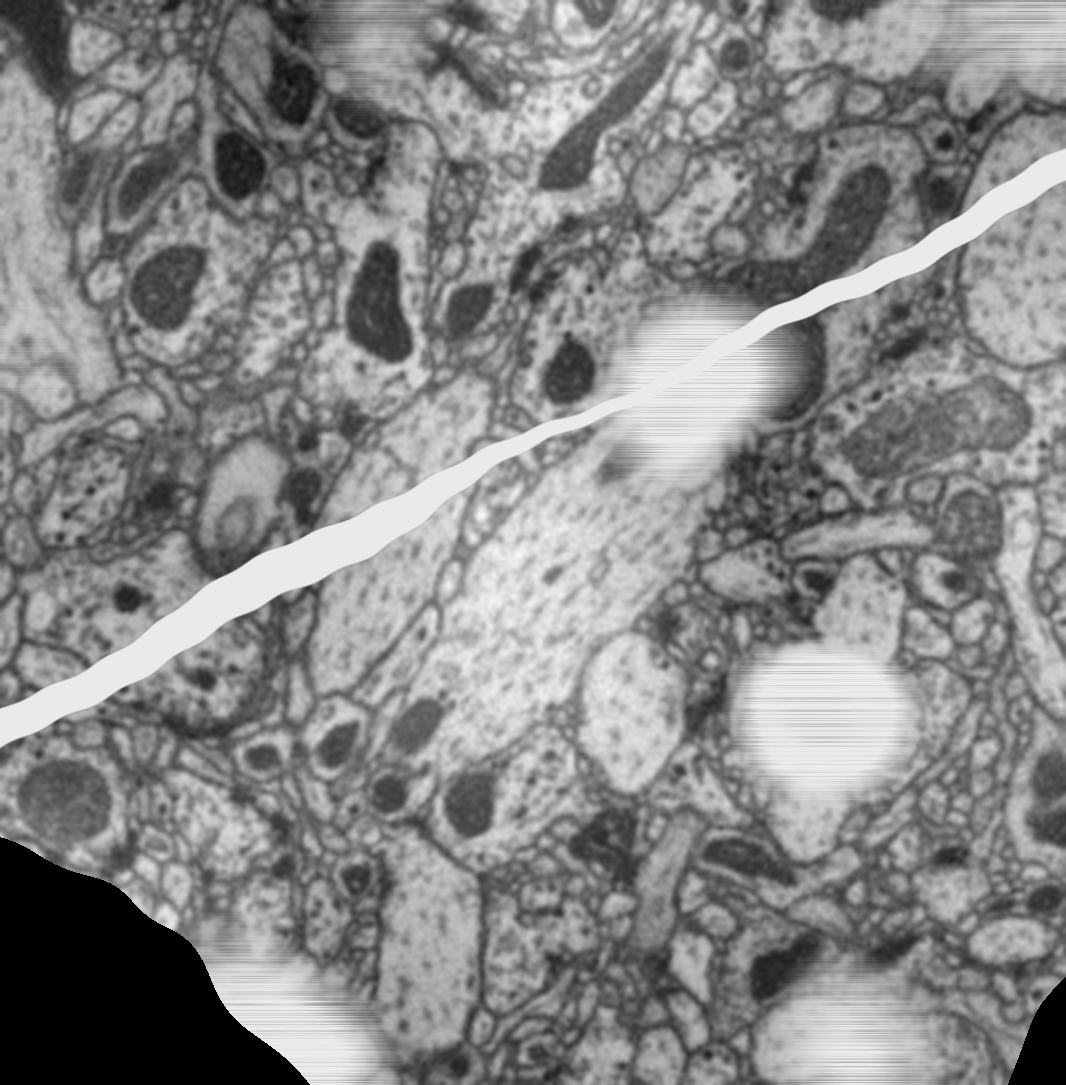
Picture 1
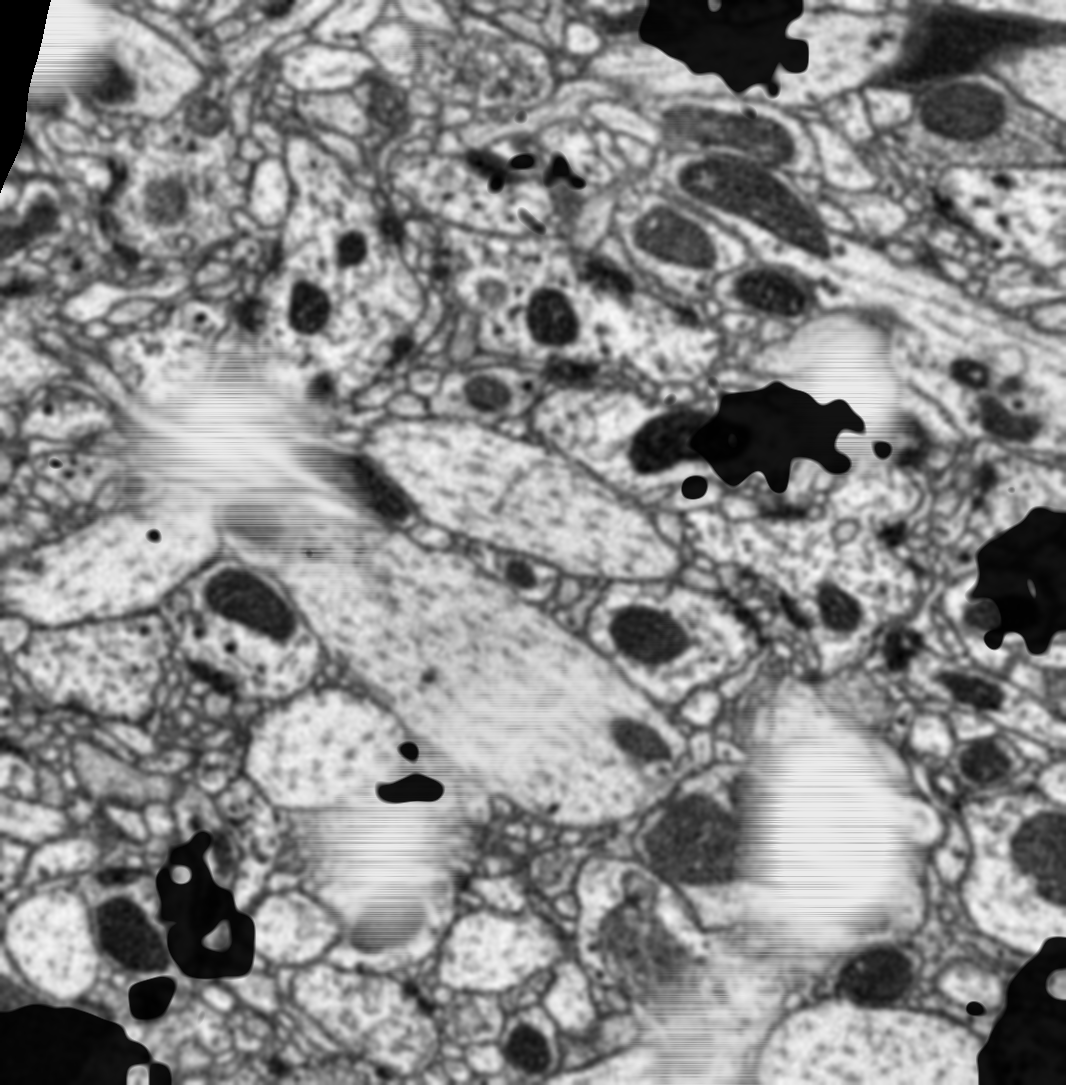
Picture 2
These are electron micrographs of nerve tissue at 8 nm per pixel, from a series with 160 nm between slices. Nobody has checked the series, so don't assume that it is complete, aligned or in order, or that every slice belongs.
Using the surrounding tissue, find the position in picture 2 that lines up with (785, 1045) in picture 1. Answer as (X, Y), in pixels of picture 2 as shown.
(42, 942)

